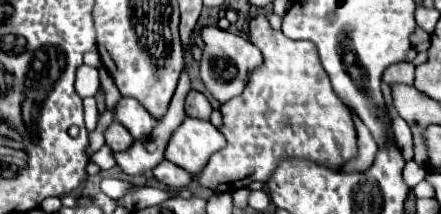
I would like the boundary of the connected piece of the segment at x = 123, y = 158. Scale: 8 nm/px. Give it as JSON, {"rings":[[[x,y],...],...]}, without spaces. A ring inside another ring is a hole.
{"rings":[[[184,68],[180,74],[176,92],[172,96],[172,102],[168,106],[166,118],[160,120],[160,124],[152,130],[148,138],[134,140],[134,144],[128,150],[114,154],[116,164],[126,174],[142,174],[146,170],[154,170],[154,166],[158,166],[164,160],[164,152],[166,152],[166,144],[170,142],[170,136],[186,118],[184,100],[188,92],[190,92],[190,76],[188,76],[188,70]]]}

